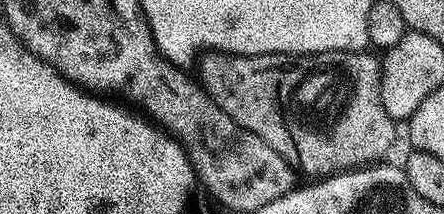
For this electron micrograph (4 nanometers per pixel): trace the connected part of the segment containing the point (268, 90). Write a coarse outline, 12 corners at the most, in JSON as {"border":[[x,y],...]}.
{"border":[[366,50],[206,52],[200,85],[299,175],[377,163]]}

